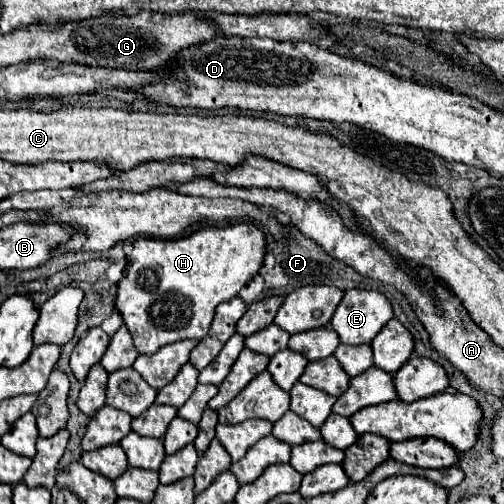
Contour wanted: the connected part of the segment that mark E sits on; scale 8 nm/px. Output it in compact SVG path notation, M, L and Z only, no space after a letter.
M348 290L338 304L330 324L344 344L370 344L392 318L392 306L380 292Z

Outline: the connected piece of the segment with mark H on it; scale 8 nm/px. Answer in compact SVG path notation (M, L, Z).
M236 222L230 226L204 226L190 236L176 240L160 238L138 238L134 250L128 256L128 266L122 280L118 282L118 300L116 310L128 326L134 346L140 354L154 354L166 344L180 342L186 338L202 340L208 334L210 322L214 318L214 308L220 302L226 302L258 274L266 256L266 236L252 222Z

